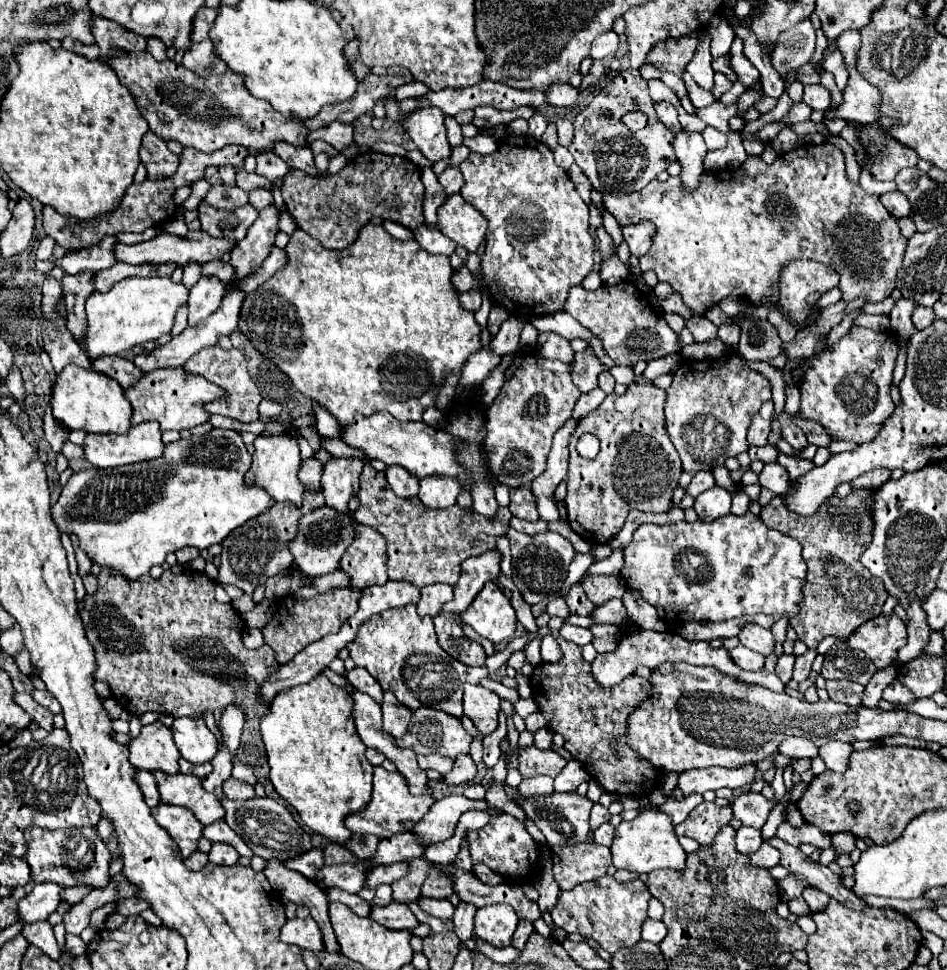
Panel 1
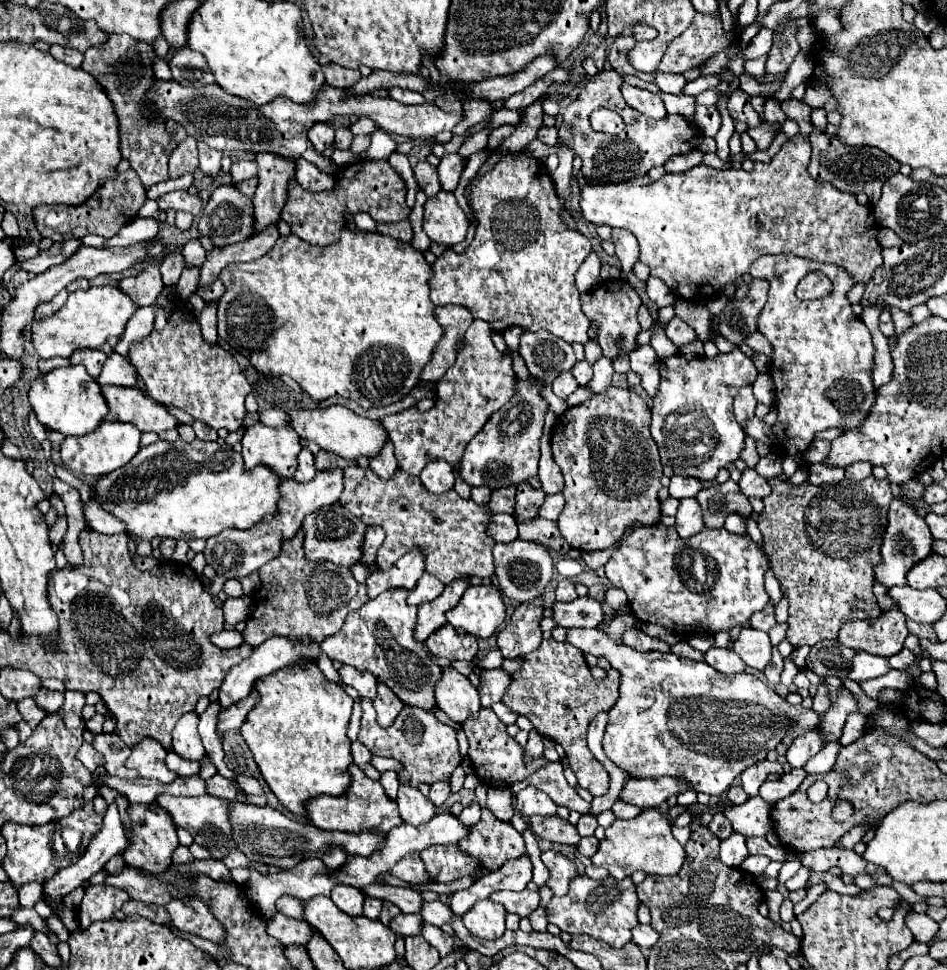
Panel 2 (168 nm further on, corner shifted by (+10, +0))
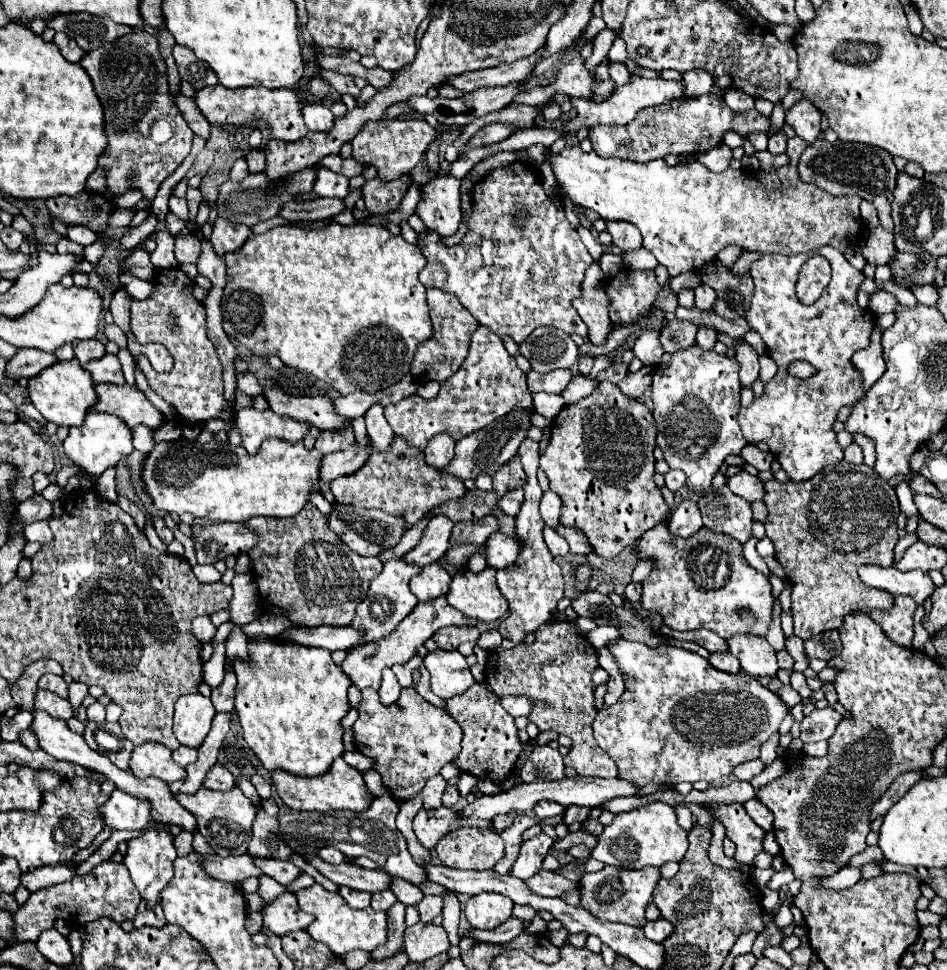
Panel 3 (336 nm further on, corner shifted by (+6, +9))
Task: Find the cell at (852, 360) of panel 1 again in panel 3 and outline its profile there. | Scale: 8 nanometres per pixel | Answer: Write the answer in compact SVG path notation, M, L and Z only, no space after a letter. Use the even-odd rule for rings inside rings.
M822 246L816 248L814 254L820 254L830 262L832 280L812 306L802 306L794 292L798 270L810 254L764 254L750 268L754 294L746 322L762 336L768 356L778 364L778 372L764 386L764 392L754 396L748 408L740 408L738 424L748 442L766 442L770 446L770 452L776 456L790 482L806 482L824 466L843 460L843 450L836 442L832 424L842 406L852 406L864 398L860 374L852 368L850 358L856 350L870 344L870 334L876 324L874 314L856 304L856 292L864 274L850 266L836 248ZM794 360L810 362L818 374L808 380L790 376L786 370Z

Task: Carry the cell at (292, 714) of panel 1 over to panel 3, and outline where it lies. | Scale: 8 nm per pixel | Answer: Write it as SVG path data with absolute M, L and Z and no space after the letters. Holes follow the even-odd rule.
M260 634L248 638L248 660L238 658L232 666L238 676L236 716L264 768L282 768L296 776L328 772L334 758L344 754L340 720L350 710L346 700L350 678L334 664L330 650L302 648Z

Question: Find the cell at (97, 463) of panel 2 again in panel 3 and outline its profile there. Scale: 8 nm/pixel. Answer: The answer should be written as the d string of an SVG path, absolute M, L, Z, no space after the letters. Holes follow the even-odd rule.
M88 412L86 420L78 428L70 428L68 438L64 440L64 452L66 456L88 474L90 482L98 482L102 472L110 466L116 466L122 458L132 454L132 432L130 428L112 414L100 414L100 412Z

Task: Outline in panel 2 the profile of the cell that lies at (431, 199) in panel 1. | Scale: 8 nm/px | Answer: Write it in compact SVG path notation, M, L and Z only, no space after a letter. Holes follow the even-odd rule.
M420 161L414 167L414 177L418 183L418 191L422 191L426 197L434 197L440 191L436 169L428 161Z

